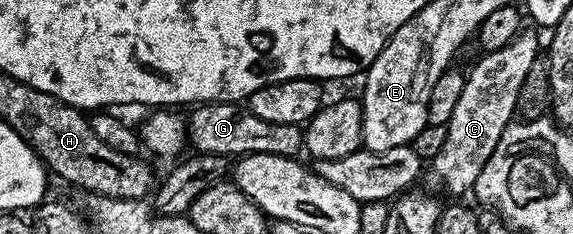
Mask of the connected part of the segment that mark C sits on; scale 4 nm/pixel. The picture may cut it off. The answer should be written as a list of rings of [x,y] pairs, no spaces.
[[[523,30],[512,42],[508,42],[508,46],[479,55],[474,69],[469,70],[451,120],[446,125],[444,146],[440,154],[429,161],[424,176],[424,180],[431,184],[431,189],[443,188],[451,192],[454,198],[462,198],[465,192],[473,189],[476,178],[480,178],[480,170],[484,170],[488,158],[492,158],[492,150],[496,150],[496,142],[500,142],[504,130],[515,119],[520,85],[524,83],[532,62],[539,59],[539,33],[534,32]]]

